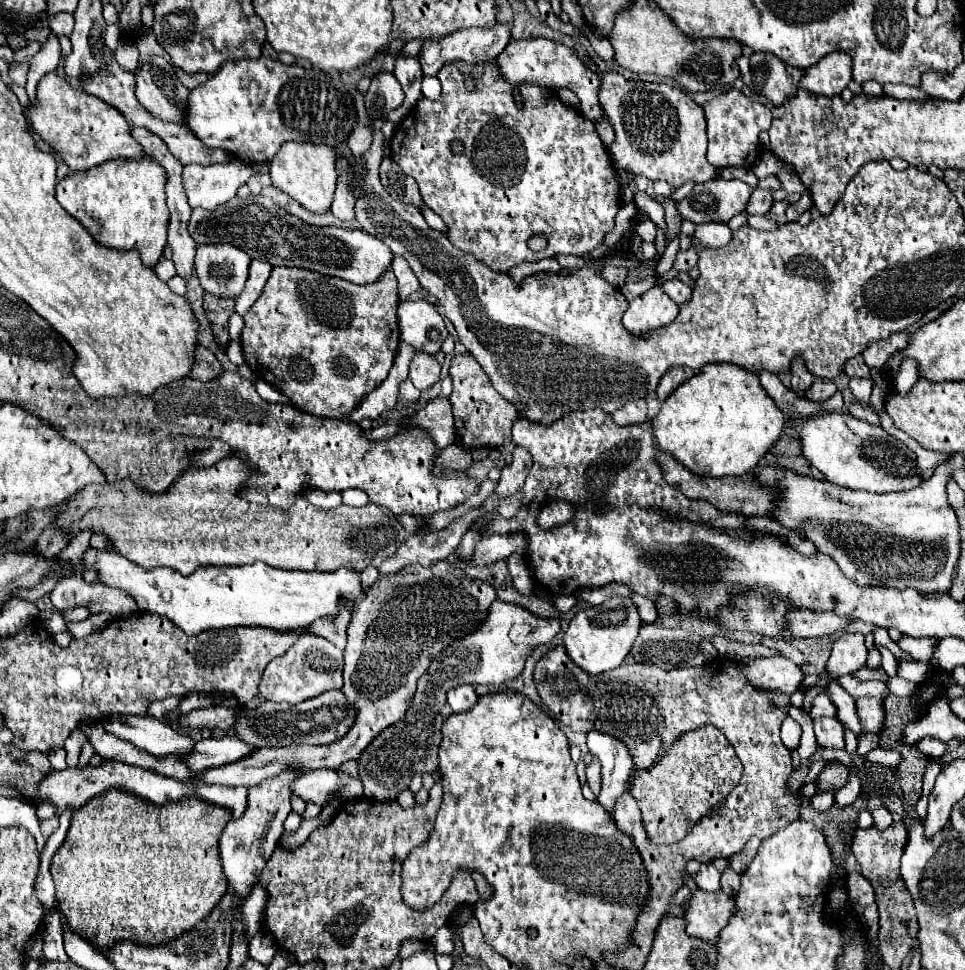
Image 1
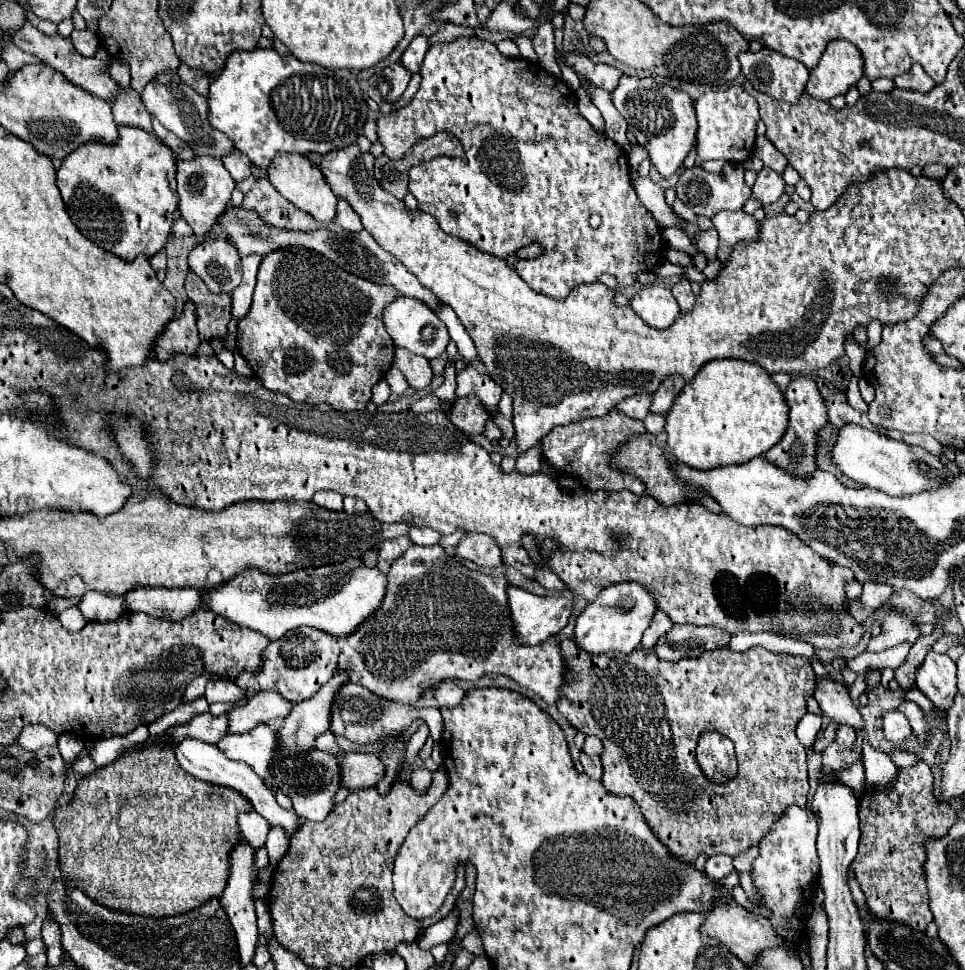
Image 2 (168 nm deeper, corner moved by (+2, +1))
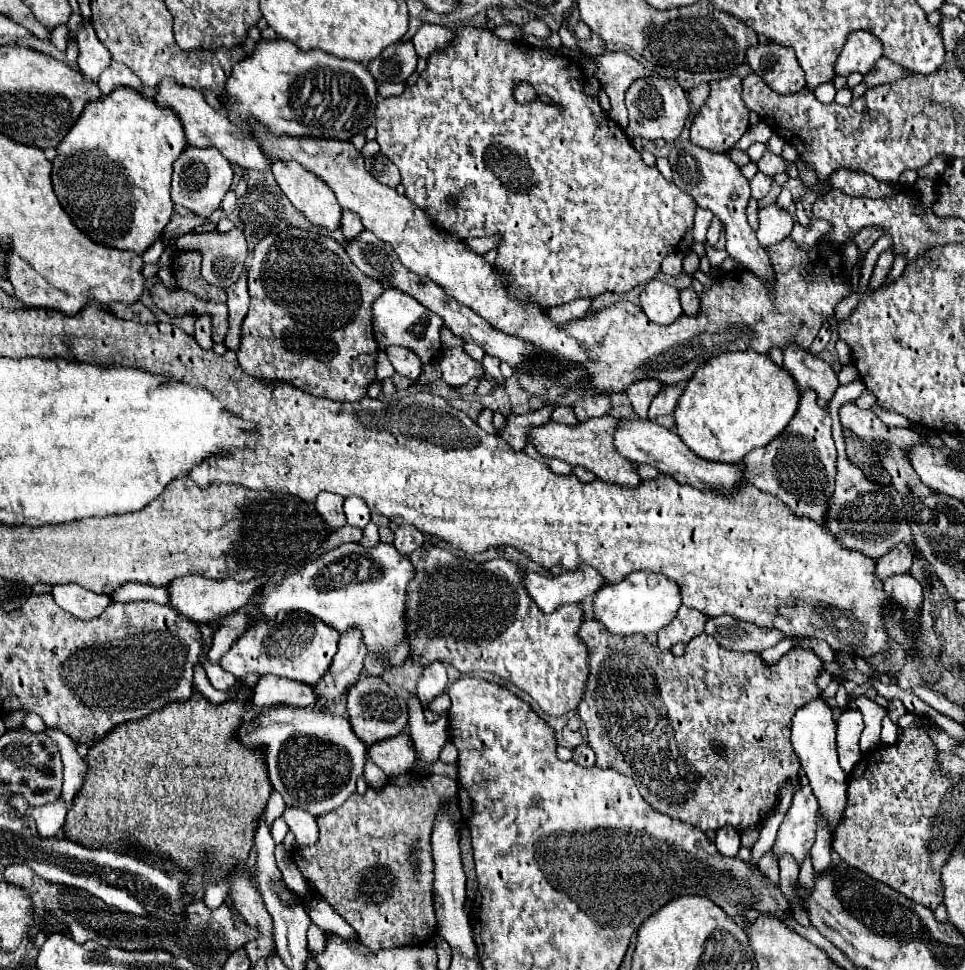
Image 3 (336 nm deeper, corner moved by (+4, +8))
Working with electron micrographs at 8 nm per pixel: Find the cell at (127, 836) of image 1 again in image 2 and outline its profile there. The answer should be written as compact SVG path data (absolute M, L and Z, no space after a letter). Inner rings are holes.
M155 739L153 745L149 745L147 749L125 753L117 761L113 761L113 763L101 767L101 769L95 769L91 775L83 777L81 783L77 785L77 789L75 789L73 801L55 811L53 825L55 825L57 835L59 835L59 869L61 869L65 887L81 889L91 901L97 901L99 905L105 905L107 909L117 909L117 911L123 911L123 913L145 915L145 917L155 917L155 919L189 913L189 911L201 907L205 901L209 901L213 897L219 897L223 893L225 881L229 877L227 855L229 855L229 849L239 839L237 815L241 811L249 811L249 809L251 809L249 801L245 801L245 797L239 797L237 791L225 789L225 787L217 787L217 785L209 785L209 783L199 781L199 779L191 777L189 773L185 773L177 765L173 749L171 747L159 747L159 739Z

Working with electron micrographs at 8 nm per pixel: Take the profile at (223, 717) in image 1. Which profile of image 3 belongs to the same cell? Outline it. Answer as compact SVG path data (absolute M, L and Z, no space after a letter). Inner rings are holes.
M261 676L257 686L253 688L253 704L255 706L271 706L271 704L287 704L287 706L315 706L317 692L313 686L303 686L303 682L291 682L279 676Z

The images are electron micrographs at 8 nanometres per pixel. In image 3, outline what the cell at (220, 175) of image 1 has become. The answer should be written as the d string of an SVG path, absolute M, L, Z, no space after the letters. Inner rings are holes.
M187 146L173 166L171 198L175 204L189 208L197 216L209 218L221 206L221 200L231 186L231 178L233 178L231 164L227 162L227 158L223 158L223 154L219 154L219 150Z

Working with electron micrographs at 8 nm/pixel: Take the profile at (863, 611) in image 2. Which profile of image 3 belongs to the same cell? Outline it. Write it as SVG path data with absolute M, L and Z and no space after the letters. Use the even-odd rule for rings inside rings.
M899 542L895 544L887 556L879 558L877 560L877 576L879 580L885 580L887 576L891 574L903 574L911 568L911 562L913 562L913 548L907 546L905 542Z

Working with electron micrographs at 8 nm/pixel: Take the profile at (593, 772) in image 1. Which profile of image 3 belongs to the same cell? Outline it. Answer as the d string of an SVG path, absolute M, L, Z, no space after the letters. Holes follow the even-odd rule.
M581 744L581 746L577 746L573 750L573 760L579 766L595 766L595 754L593 754L593 750L587 744Z

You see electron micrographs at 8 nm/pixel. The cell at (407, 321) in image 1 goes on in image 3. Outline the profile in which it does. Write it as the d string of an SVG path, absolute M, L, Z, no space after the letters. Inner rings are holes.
M385 288L385 292L373 302L373 330L375 330L375 340L379 342L379 348L385 350L391 344L405 346L413 350L419 360L425 364L433 360L439 354L441 342L439 342L439 330L443 326L443 318L437 314L431 314L423 304L419 304L415 298L403 294L401 290L395 288Z

